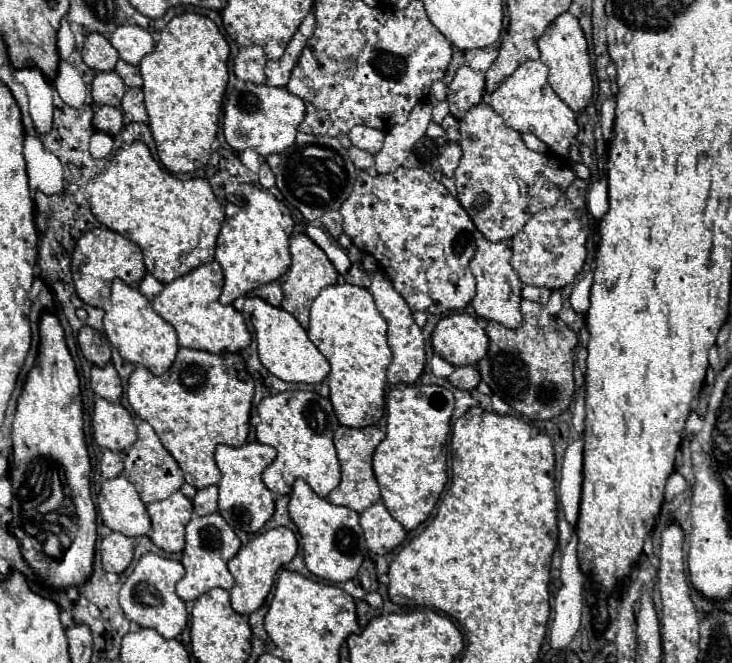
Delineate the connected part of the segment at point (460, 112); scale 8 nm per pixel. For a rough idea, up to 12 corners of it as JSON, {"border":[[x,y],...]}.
{"border":[[459,68],[447,88],[449,114],[461,120],[485,94],[485,74]]}

